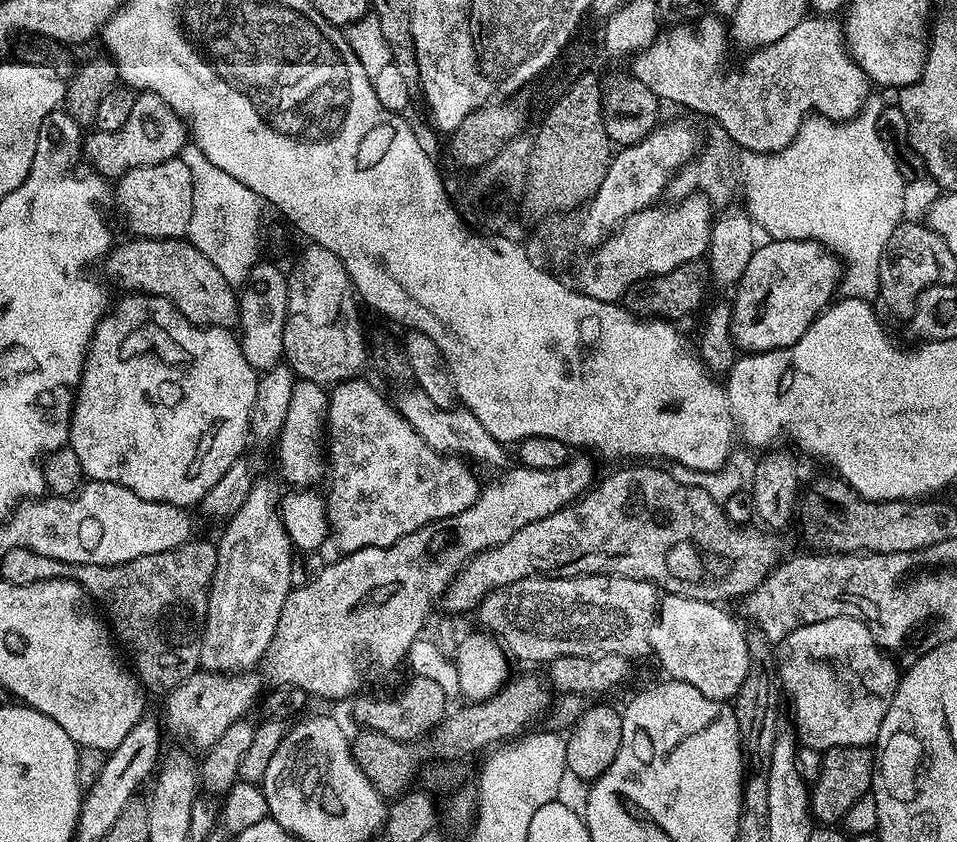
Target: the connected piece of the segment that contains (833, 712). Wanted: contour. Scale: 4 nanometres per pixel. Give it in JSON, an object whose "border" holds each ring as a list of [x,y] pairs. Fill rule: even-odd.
{"border":[[[849,614],[847,616],[823,620],[822,622],[807,624],[801,628],[795,628],[789,636],[784,637],[782,647],[784,647],[784,657],[782,657],[781,660],[779,657],[778,660],[778,684],[782,692],[782,687],[784,687],[785,694],[792,699],[792,708],[796,711],[796,726],[794,726],[794,732],[798,737],[799,743],[803,745],[805,749],[816,750],[816,748],[820,748],[819,750],[827,750],[834,747],[862,747],[879,741],[882,722],[886,718],[888,701],[891,700],[894,693],[896,693],[896,686],[900,682],[901,673],[899,671],[896,672],[895,662],[888,657],[891,655],[880,647],[872,628],[869,627],[863,619]]]}

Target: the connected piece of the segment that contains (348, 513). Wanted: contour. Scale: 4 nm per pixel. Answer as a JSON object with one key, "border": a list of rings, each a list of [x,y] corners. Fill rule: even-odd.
{"border":[[[363,378],[348,379],[340,382],[331,389],[328,397],[328,415],[326,417],[326,464],[332,468],[332,489],[326,492],[326,507],[328,509],[328,527],[330,529],[331,539],[336,539],[336,544],[341,549],[341,553],[350,553],[358,551],[362,547],[386,547],[394,542],[398,542],[406,534],[424,528],[427,524],[434,523],[436,520],[442,520],[456,516],[460,511],[466,510],[479,496],[482,484],[476,481],[476,476],[467,468],[461,457],[455,454],[445,455],[443,452],[436,452],[425,442],[425,440],[416,433],[414,426],[402,418],[402,414],[375,388],[372,384],[367,384]]]}

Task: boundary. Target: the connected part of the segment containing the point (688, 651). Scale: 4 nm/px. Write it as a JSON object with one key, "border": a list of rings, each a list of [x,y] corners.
{"border":[[[668,594],[658,604],[656,618],[648,635],[651,655],[668,671],[673,680],[681,680],[694,690],[698,690],[711,700],[731,701],[742,686],[748,673],[748,637],[745,629],[736,625],[736,620],[728,612],[723,612],[720,604],[711,604],[705,600],[695,600],[689,596]]]}

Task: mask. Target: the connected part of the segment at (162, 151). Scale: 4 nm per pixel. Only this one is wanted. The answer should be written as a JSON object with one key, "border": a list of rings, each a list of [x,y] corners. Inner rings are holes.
{"border":[[[140,92],[134,102],[134,110],[130,110],[130,118],[126,118],[126,126],[122,130],[113,132],[93,131],[93,136],[85,135],[82,140],[82,152],[93,164],[95,171],[105,178],[119,178],[130,170],[141,168],[142,166],[158,166],[158,162],[175,160],[189,139],[190,133],[179,114],[171,108],[162,98],[158,98],[155,92]]]}

